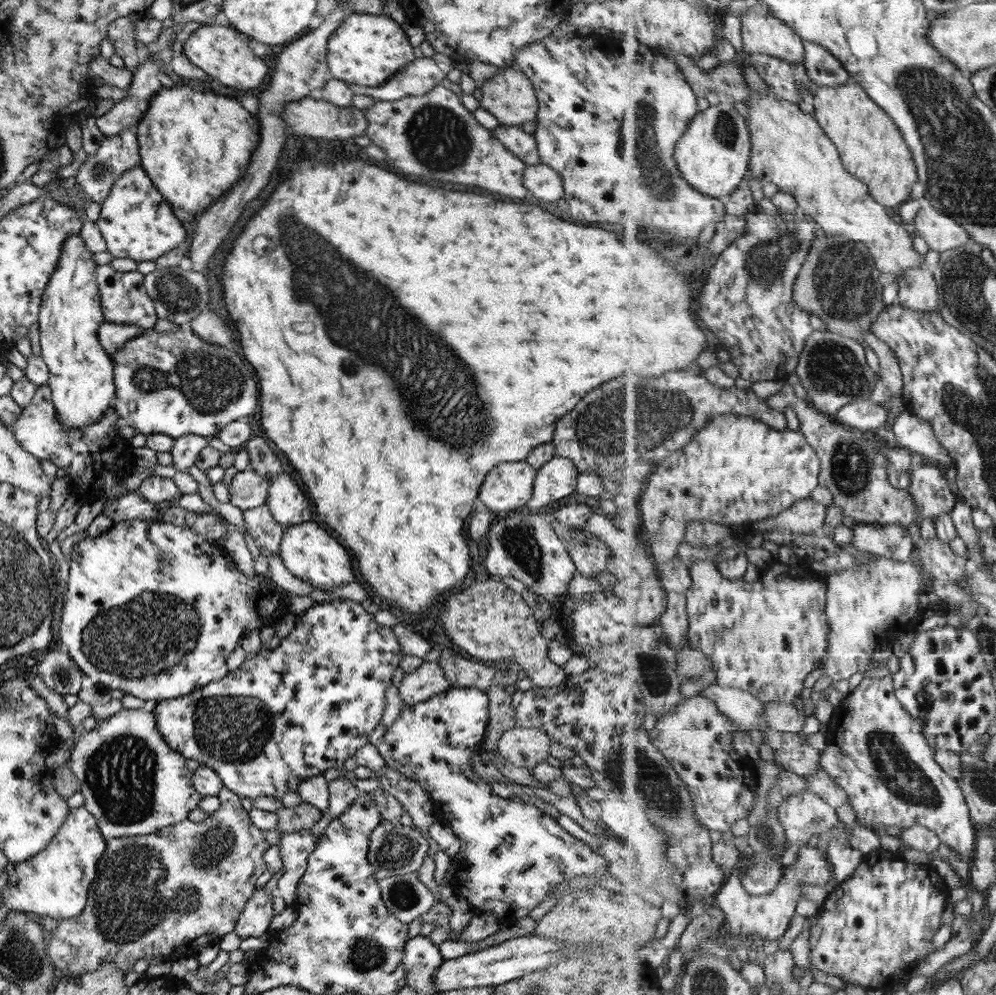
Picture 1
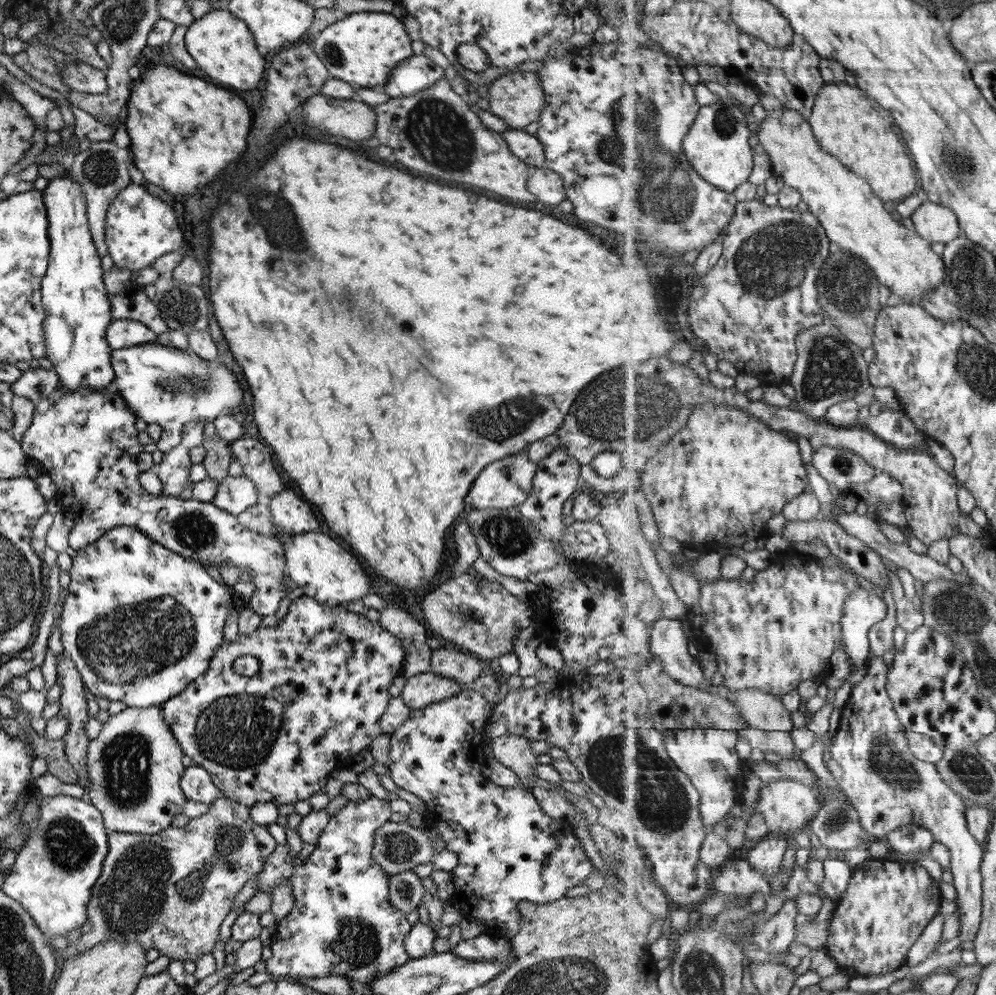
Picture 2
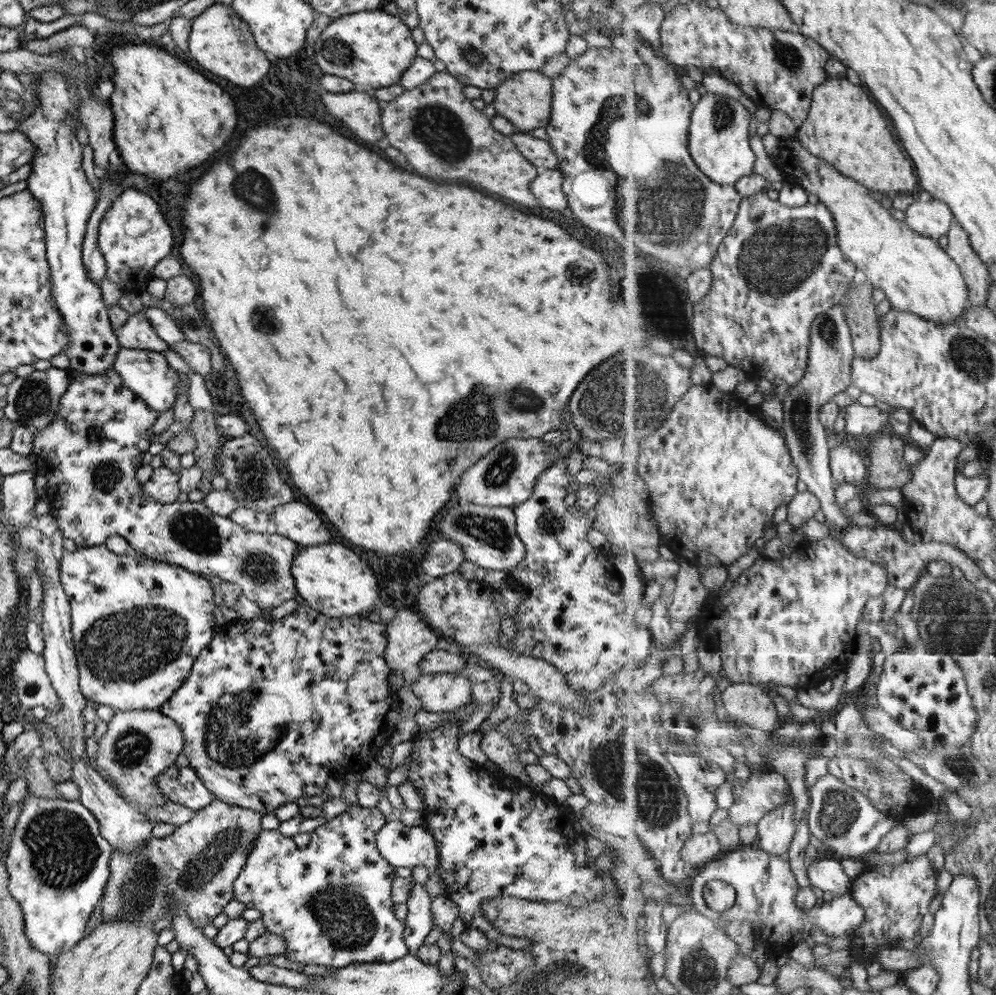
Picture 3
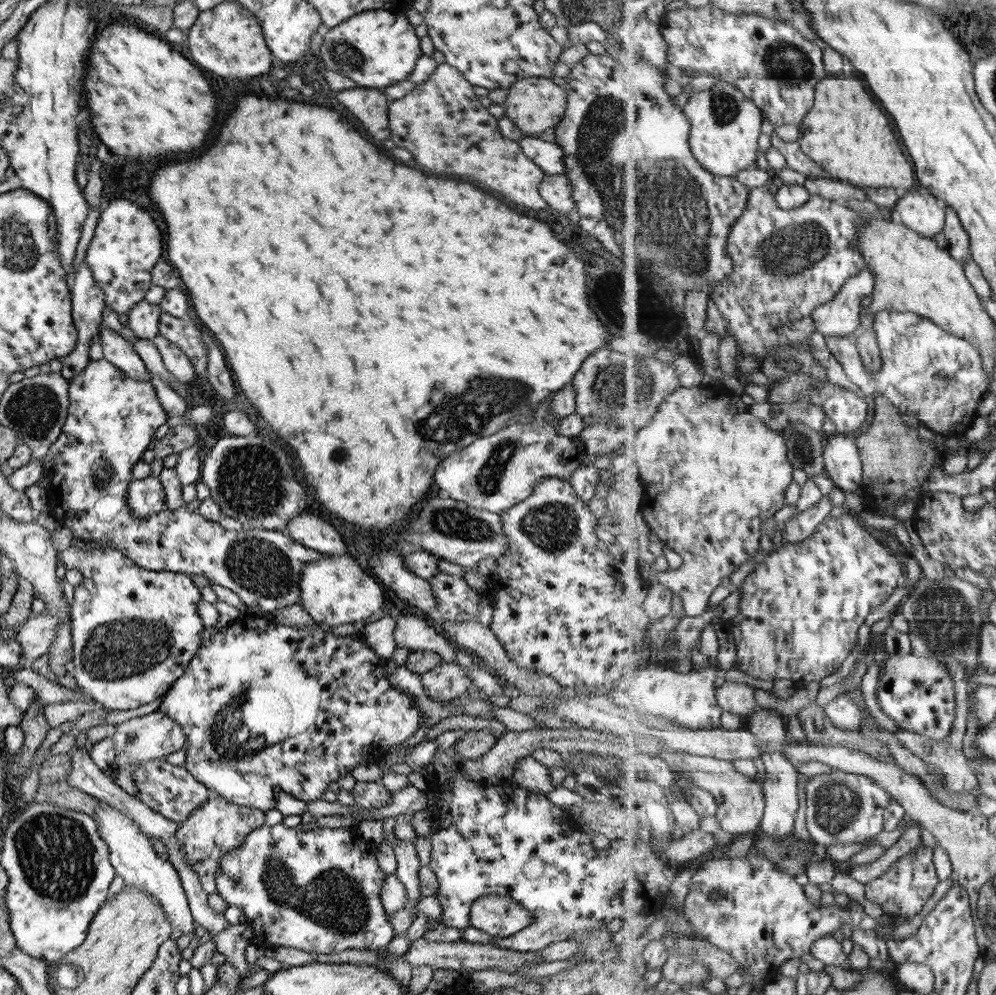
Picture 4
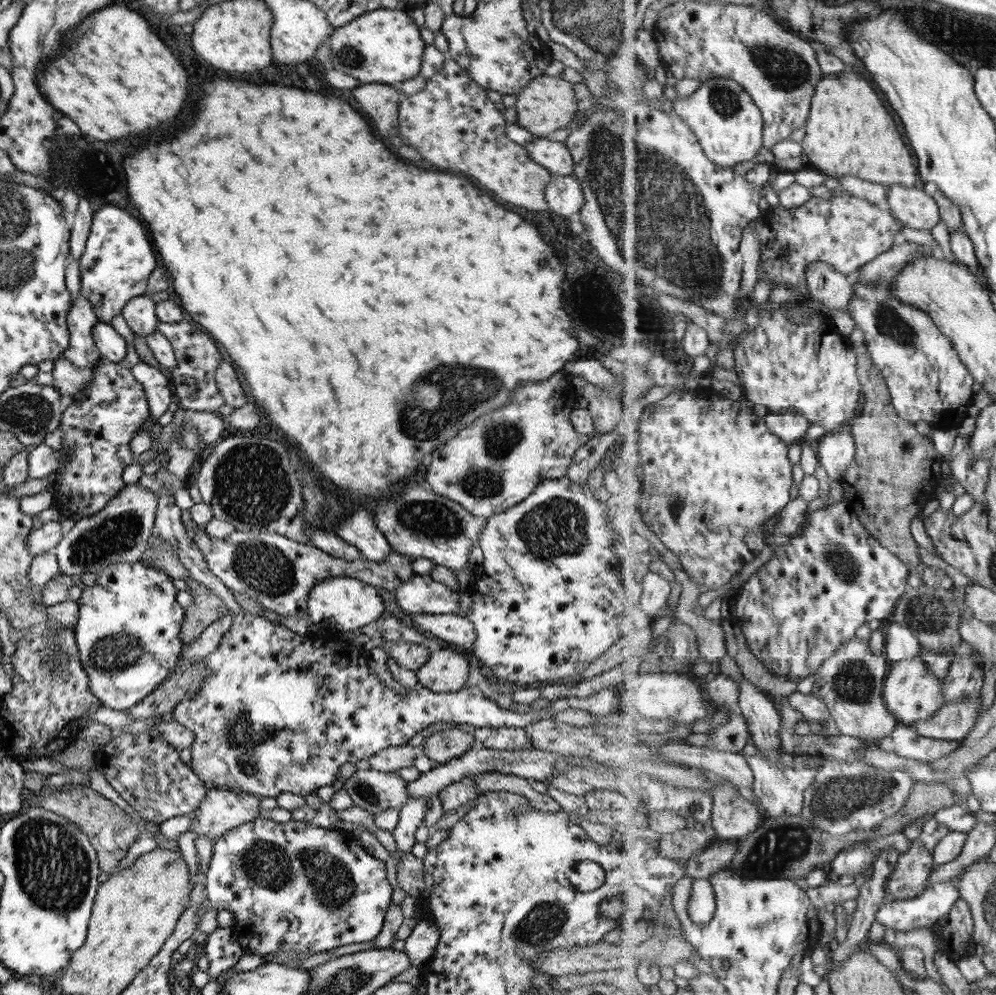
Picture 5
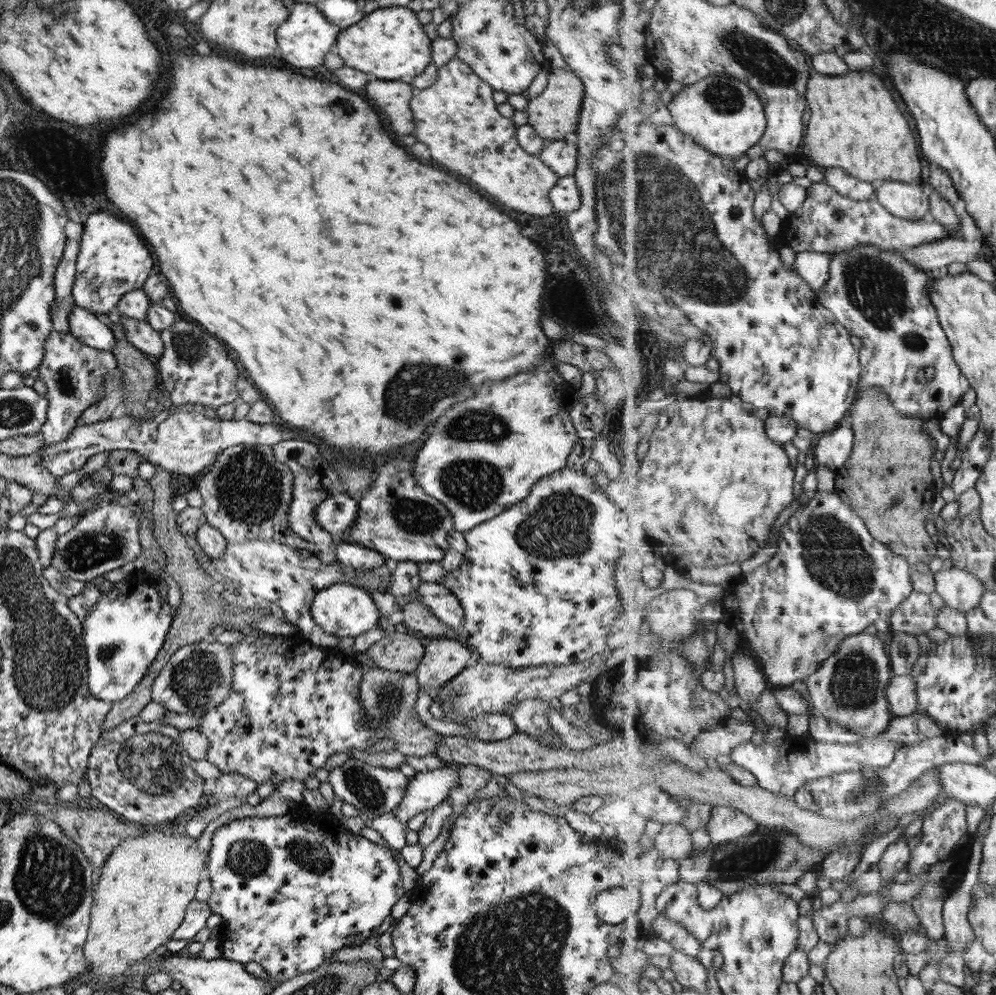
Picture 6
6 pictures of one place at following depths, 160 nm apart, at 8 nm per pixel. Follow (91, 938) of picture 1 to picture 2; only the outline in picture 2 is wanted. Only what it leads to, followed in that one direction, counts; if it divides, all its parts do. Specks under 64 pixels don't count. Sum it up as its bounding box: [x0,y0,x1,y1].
[61,796,277,962]

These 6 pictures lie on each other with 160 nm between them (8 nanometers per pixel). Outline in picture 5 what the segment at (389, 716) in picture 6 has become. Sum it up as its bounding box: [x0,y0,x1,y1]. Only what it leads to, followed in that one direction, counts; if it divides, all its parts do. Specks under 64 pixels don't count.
[422,728,478,764]

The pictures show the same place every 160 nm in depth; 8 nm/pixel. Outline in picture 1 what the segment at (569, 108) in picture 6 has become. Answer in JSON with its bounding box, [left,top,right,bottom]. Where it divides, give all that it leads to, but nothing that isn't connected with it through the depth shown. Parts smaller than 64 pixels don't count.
[478,66,537,127]

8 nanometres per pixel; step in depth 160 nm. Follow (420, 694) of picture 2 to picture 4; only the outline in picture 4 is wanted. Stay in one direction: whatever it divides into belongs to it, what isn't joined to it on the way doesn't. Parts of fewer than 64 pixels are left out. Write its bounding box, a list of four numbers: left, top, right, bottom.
[420,662,472,702]

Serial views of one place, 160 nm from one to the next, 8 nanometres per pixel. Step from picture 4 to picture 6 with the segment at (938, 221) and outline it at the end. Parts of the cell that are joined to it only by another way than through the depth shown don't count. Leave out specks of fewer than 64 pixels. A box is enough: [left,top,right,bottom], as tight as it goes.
[875,181,930,220]

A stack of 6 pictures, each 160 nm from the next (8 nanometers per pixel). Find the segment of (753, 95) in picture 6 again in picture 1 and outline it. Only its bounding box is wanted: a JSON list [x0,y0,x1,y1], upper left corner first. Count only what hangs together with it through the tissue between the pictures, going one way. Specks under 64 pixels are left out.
[676,101,752,199]

